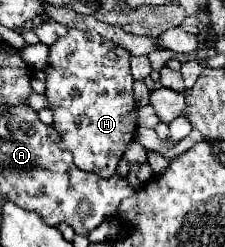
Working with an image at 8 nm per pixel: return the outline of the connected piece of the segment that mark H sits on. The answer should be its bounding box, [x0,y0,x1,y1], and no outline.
[46,29,136,179]

